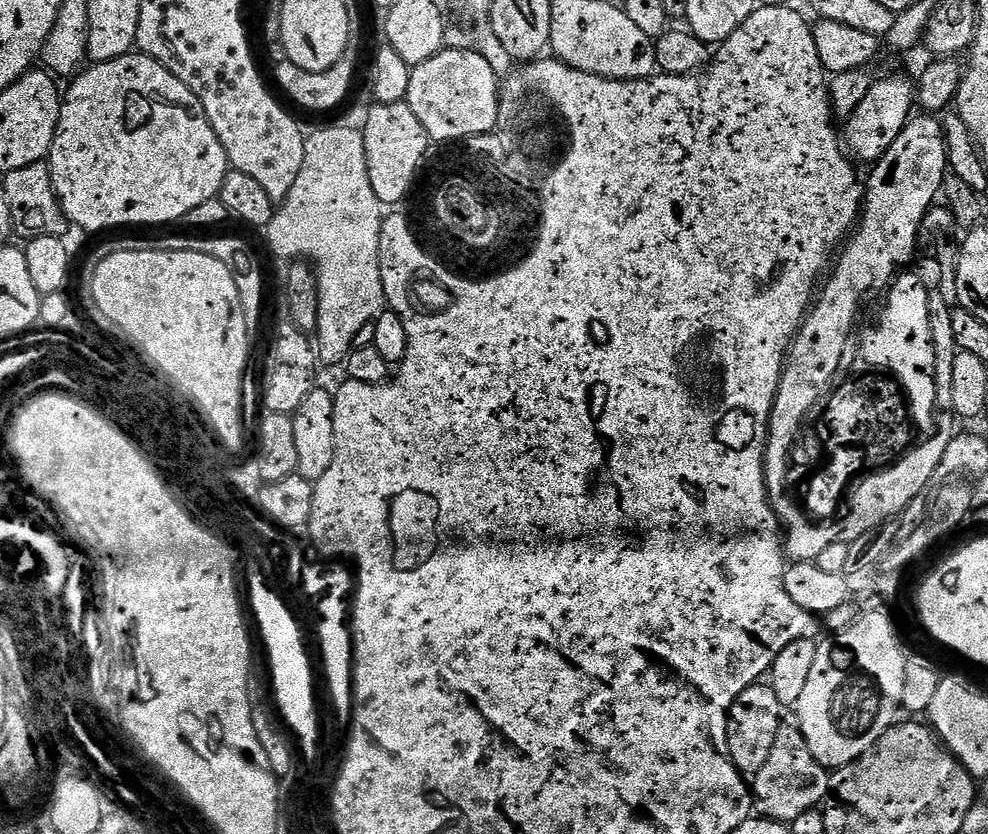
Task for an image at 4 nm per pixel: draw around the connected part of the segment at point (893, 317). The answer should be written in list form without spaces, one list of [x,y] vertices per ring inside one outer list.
[[[916,274],[897,275],[891,283],[886,304],[874,328],[862,336],[864,362],[872,368],[893,375],[902,386],[908,386],[914,402],[916,420],[921,426],[931,424],[932,399],[937,396],[935,384],[935,348],[929,318],[930,290]]]

